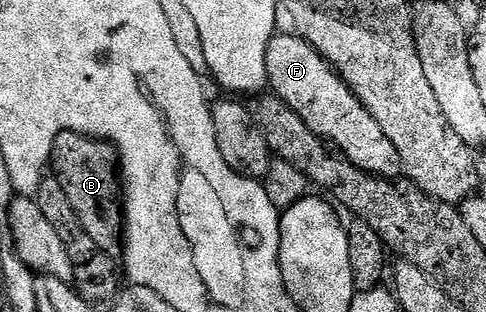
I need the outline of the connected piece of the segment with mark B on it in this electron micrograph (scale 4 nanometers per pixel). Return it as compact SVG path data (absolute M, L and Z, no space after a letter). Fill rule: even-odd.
M64 131L53 142L51 171L67 192L67 201L71 201L71 209L75 209L77 220L81 222L87 237L91 237L91 241L95 241L103 253L120 256L123 251L123 215L119 210L119 200L123 195L123 183L119 178L117 148L104 139L92 139L90 135L80 135L78 131Z

